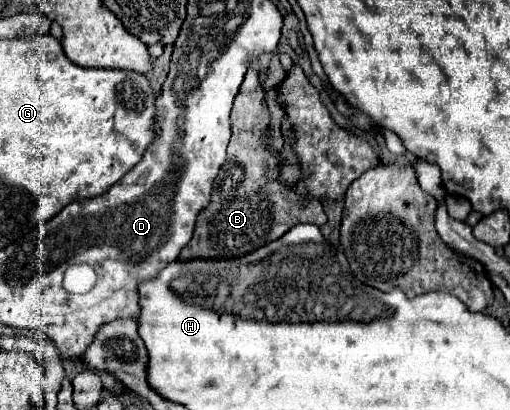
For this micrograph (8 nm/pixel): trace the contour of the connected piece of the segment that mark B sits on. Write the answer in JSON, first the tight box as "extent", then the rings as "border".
{"extent":[181,69,327,261],"border":[[[249,69],[231,109],[233,137],[227,147],[227,161],[213,181],[211,203],[197,215],[193,239],[183,249],[181,261],[237,259],[283,237],[293,225],[323,225],[327,221],[321,201],[301,197],[279,183],[277,153],[269,153],[261,147],[261,137],[269,125],[269,109],[261,101],[263,95],[259,75]]]}

